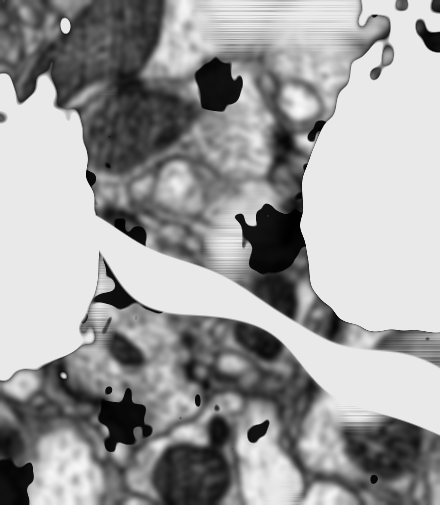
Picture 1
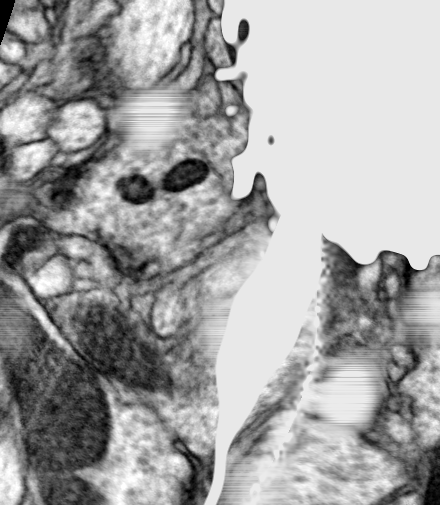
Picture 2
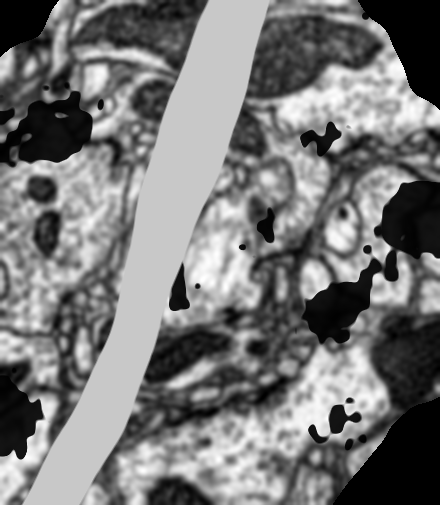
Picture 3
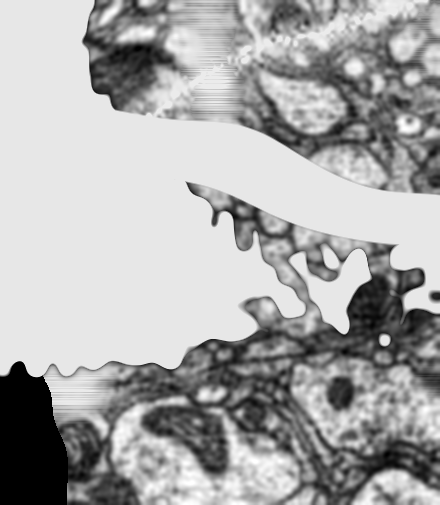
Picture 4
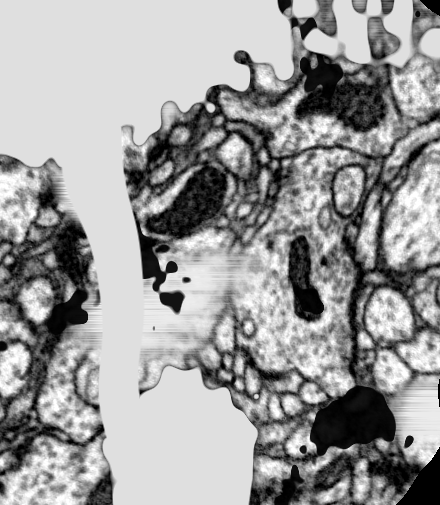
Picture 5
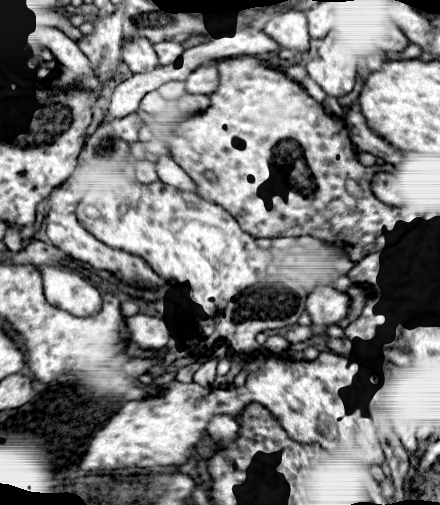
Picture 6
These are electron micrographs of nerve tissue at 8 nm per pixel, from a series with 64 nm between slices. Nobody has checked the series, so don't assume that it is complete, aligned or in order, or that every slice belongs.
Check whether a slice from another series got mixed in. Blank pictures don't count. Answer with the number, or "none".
4

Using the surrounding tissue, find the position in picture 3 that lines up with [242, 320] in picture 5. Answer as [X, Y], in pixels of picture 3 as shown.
[119, 184]

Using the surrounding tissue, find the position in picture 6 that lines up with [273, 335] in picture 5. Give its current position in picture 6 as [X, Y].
[227, 155]

